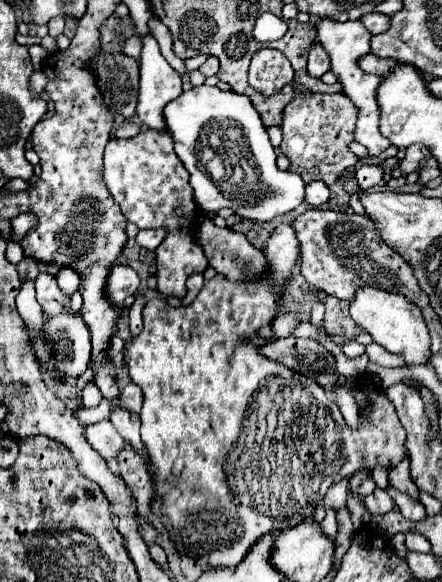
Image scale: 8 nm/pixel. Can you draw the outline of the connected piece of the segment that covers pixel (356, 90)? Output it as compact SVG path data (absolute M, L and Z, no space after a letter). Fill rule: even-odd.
M319 20L319 24L317 24L317 42L321 42L329 54L331 72L337 76L337 82L343 86L343 94L347 98L351 98L351 102L357 108L355 140L367 148L367 156L379 156L381 152L385 152L391 146L391 142L387 142L387 138L379 134L381 110L377 106L377 86L381 84L381 78L375 74L363 72L357 64L357 58L361 58L369 52L369 40L371 40L371 32L367 32L367 28L359 20L355 20L355 22Z

